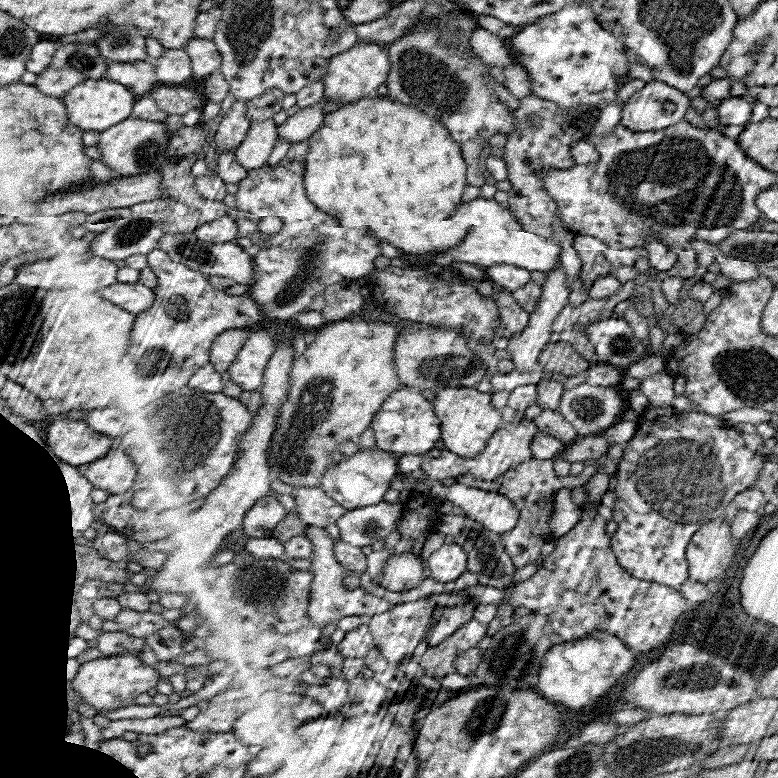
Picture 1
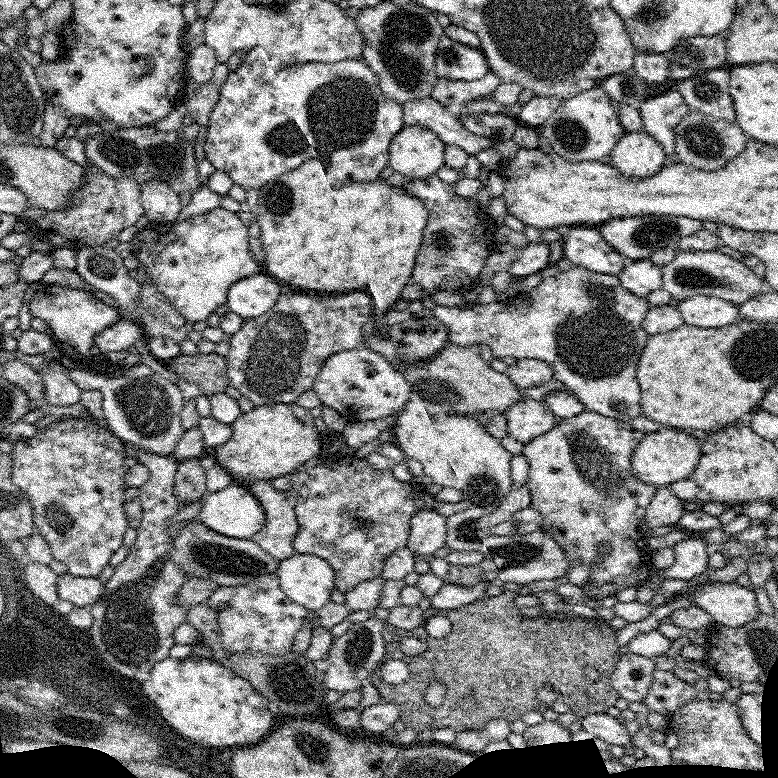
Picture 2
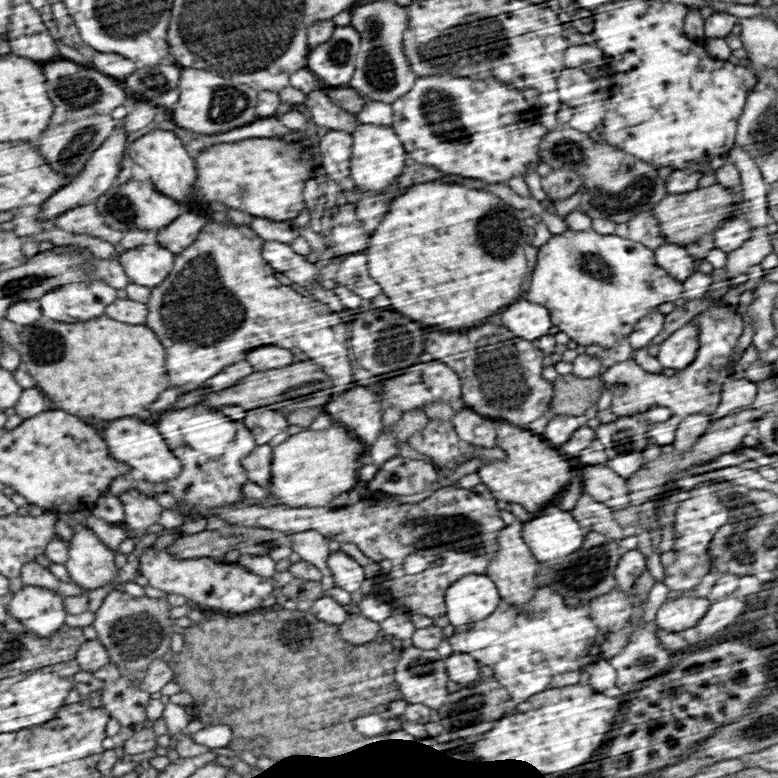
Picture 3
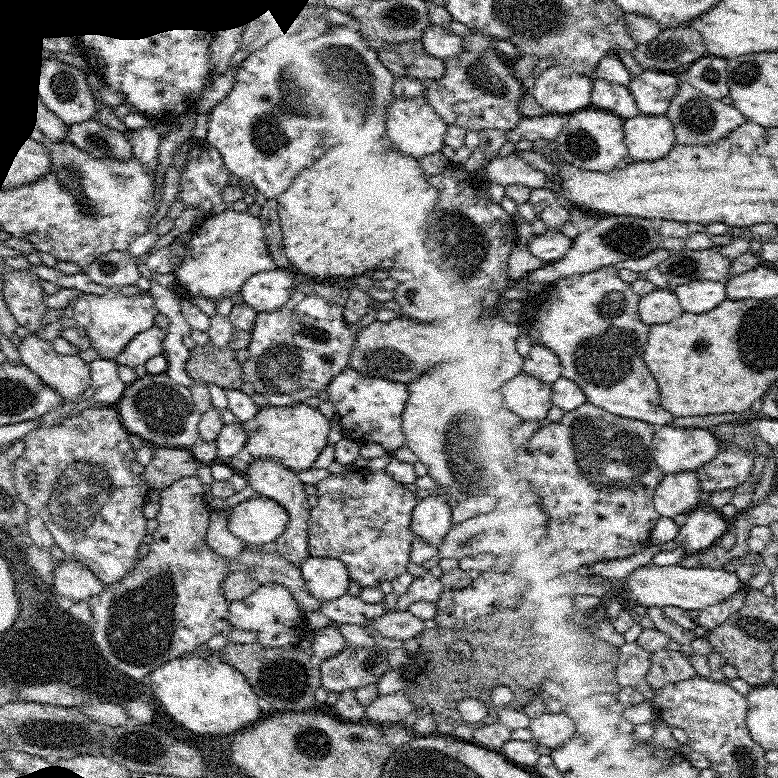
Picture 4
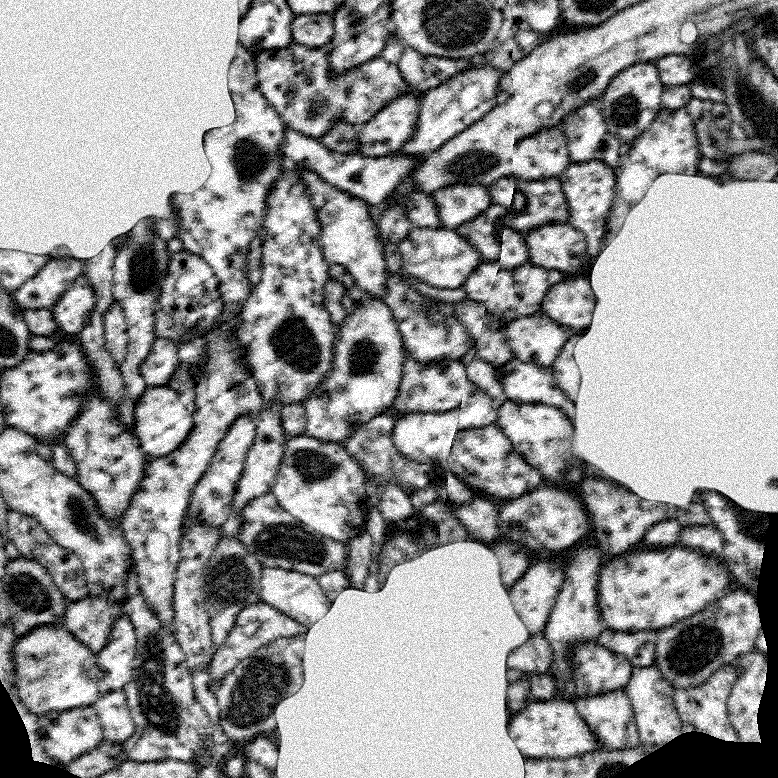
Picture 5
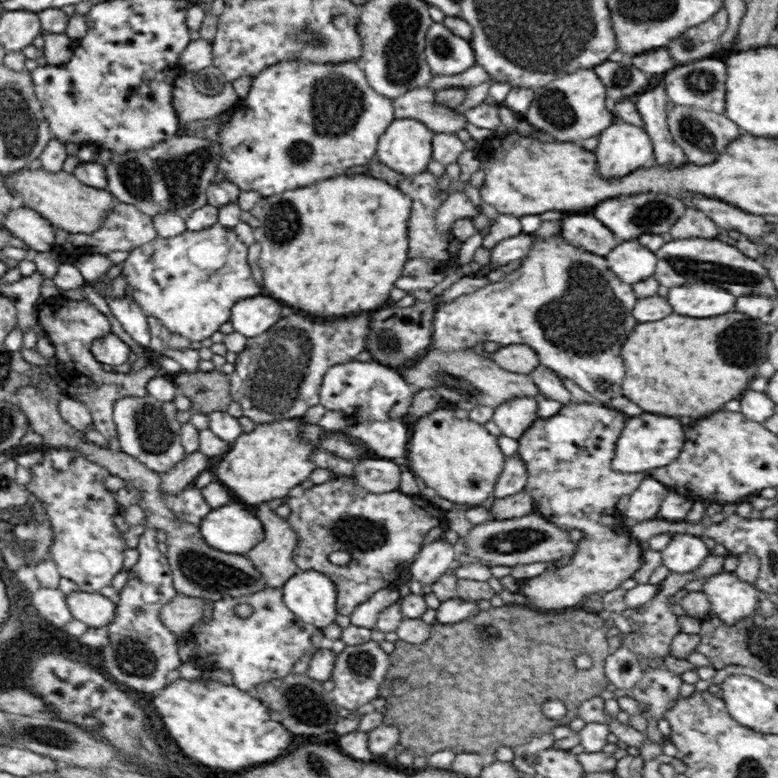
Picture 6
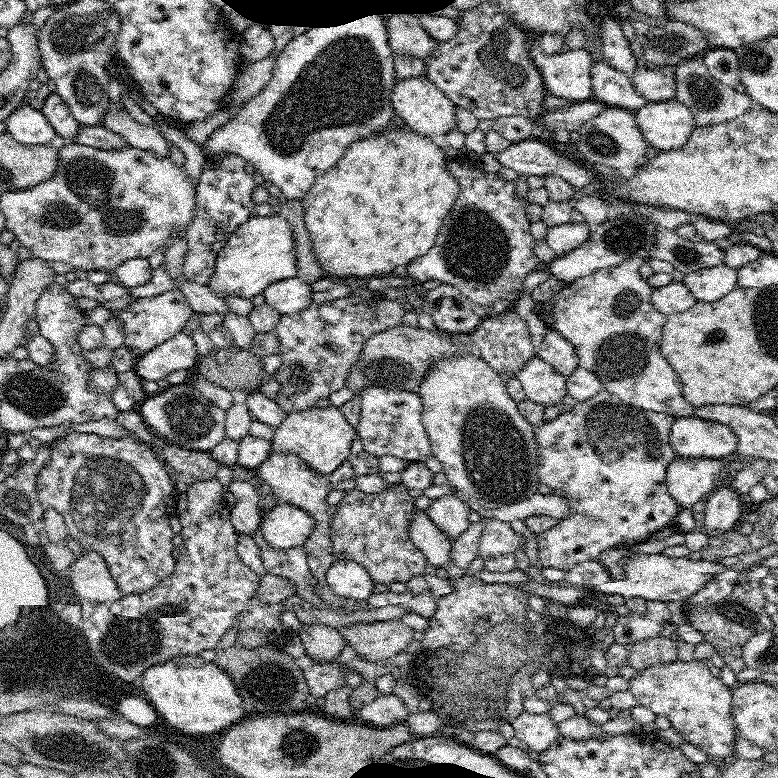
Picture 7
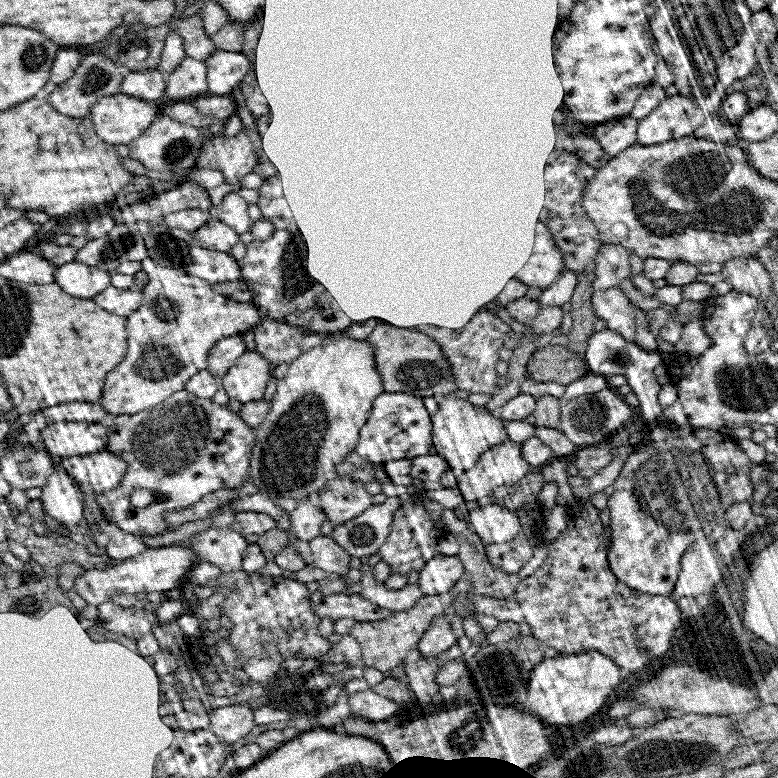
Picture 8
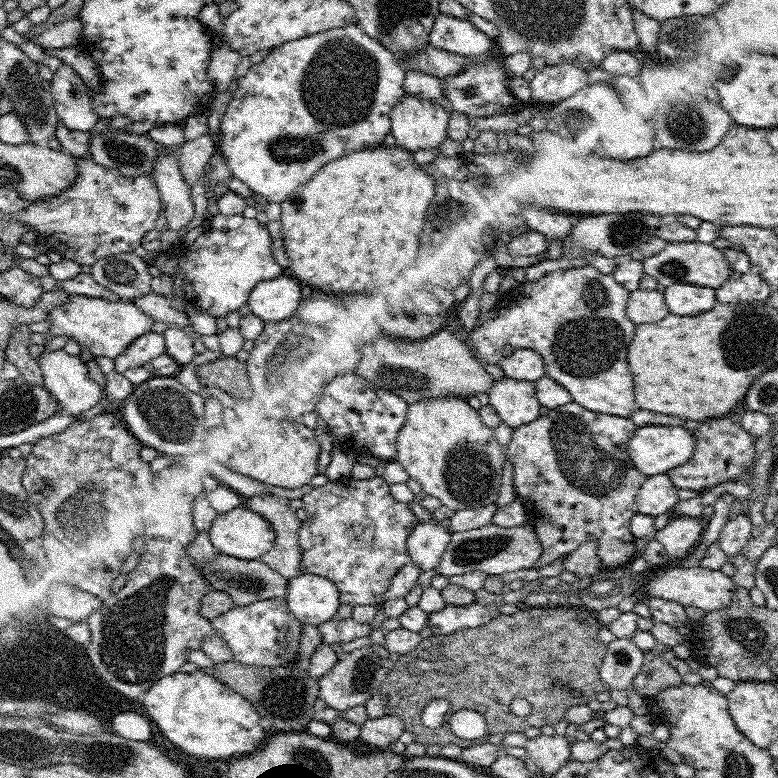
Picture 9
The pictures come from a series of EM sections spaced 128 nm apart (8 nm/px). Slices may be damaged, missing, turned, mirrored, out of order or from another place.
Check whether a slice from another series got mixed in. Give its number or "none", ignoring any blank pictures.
5

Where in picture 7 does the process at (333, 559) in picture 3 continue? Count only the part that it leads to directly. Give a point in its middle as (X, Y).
(450, 513)

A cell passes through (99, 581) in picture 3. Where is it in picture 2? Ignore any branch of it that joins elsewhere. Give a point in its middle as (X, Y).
(690, 557)

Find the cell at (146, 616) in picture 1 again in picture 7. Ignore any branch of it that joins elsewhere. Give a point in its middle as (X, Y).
(628, 629)

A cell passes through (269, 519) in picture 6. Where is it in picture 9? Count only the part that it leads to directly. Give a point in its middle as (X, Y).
(284, 558)

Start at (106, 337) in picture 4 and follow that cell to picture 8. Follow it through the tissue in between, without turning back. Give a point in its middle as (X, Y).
(611, 305)

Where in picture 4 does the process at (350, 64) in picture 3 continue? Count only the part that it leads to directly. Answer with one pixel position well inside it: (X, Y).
(441, 42)

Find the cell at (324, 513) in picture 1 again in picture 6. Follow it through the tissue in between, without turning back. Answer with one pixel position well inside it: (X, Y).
(528, 539)

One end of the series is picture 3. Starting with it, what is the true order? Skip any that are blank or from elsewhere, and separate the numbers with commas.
3, 6, 2, 9, 4, 7, 8, 1

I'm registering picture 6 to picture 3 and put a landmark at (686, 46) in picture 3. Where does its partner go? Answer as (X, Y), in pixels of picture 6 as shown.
(91, 46)

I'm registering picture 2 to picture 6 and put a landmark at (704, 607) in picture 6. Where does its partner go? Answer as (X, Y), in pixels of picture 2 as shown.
(711, 622)

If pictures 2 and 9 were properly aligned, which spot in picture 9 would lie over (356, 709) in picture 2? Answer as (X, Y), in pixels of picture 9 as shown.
(355, 730)

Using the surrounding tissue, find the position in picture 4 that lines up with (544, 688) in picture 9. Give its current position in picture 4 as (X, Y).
(552, 671)

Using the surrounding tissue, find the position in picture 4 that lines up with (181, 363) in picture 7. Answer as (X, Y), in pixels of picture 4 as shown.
(163, 354)

